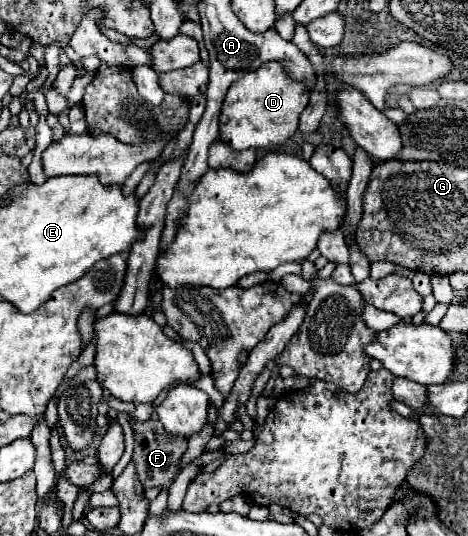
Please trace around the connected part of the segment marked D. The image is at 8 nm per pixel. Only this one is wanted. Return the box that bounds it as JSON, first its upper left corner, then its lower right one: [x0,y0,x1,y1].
[220,62,310,152]

